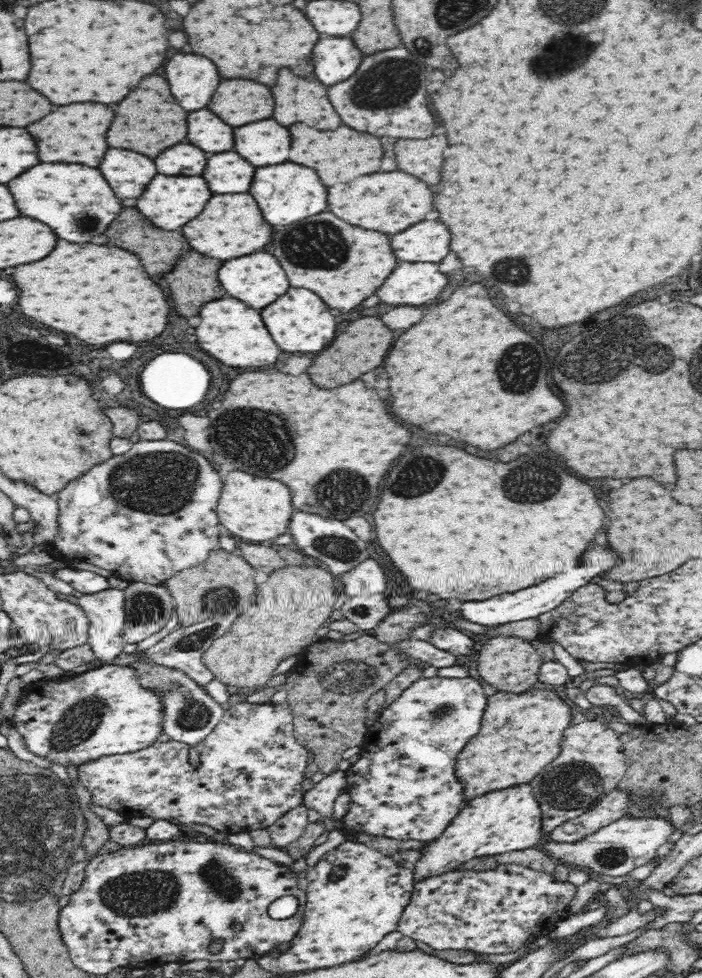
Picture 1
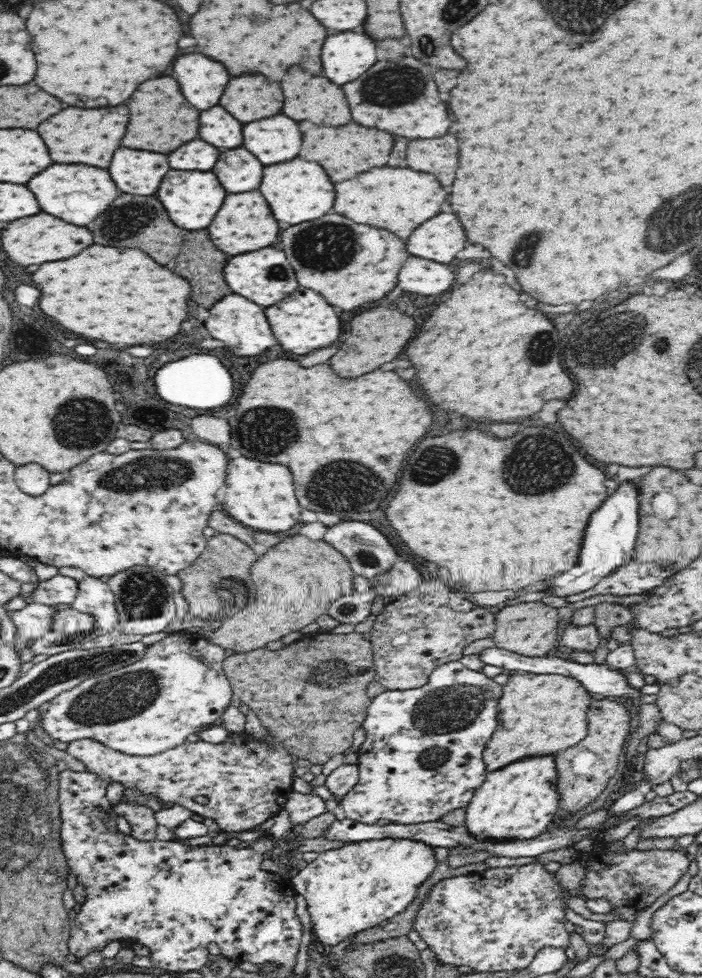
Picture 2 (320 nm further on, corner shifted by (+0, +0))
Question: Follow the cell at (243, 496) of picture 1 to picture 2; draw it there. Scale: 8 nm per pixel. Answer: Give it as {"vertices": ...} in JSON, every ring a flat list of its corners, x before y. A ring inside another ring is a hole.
{"vertices":[[244,456,228,462,224,506,236,522,258,532,286,532,300,520,300,504,294,496,292,474,284,466,260,464]]}

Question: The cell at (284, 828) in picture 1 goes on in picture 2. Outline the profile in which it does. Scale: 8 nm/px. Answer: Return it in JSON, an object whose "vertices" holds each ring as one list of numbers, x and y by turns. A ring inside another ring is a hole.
{"vertices":[[292,792,288,794,286,806,284,806,292,828,298,828,302,824,309,822,312,818,324,815,328,811,328,806,322,797,315,793,303,794]]}

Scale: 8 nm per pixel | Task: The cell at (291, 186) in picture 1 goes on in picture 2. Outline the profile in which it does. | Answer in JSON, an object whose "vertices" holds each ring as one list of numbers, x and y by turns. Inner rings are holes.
{"vertices":[[292,160,288,164,274,164,264,168,264,180,260,184,262,196,268,200,272,214,278,222,284,224,300,224,308,220,316,220,330,212,334,204,334,186,316,162]]}

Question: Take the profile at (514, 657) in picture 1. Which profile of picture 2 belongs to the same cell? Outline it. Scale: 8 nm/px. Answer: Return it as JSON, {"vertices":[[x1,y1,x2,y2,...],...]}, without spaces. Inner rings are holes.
{"vertices":[[542,601,507,605,494,615,495,627,490,638,494,647,503,648,525,658,544,658,552,654,559,642,562,625,558,609]]}

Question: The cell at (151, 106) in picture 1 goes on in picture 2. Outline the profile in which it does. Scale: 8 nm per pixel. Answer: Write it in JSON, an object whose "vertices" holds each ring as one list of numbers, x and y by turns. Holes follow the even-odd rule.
{"vertices":[[170,76,142,82,138,90,132,94,132,98,128,100,128,108,130,108,130,124,128,124,128,132,124,134,120,146,168,154,176,150,180,144,186,144,188,140,198,138,196,136,198,110,192,108,184,100,184,96,180,96,180,88,176,80]]}

